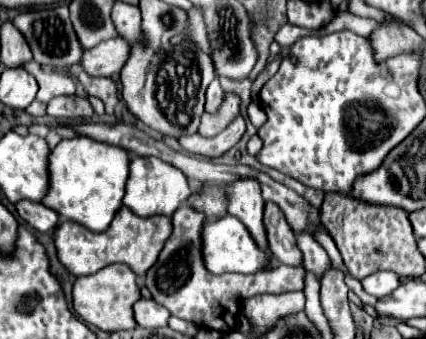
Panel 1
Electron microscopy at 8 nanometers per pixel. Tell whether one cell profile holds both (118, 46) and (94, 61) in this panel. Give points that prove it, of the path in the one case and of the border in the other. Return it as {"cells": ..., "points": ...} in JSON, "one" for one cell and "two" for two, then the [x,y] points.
{"cells":"one","points":[[108,57]]}

